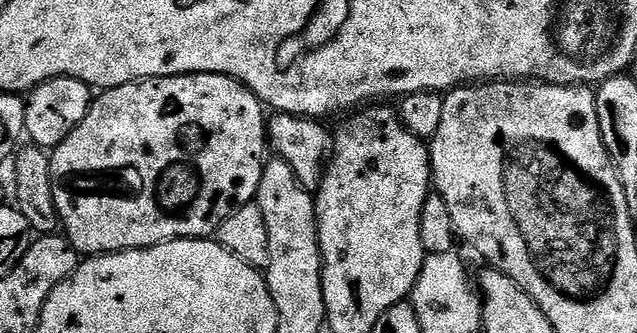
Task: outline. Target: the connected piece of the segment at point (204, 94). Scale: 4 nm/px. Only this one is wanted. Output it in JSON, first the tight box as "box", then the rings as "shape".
{"box":[50,73,268,255],"shape":[[[187,73],[181,77],[149,77],[146,81],[131,81],[117,89],[103,90],[93,100],[90,111],[58,148],[50,153],[50,179],[54,187],[54,203],[60,216],[63,236],[81,255],[124,253],[127,249],[149,249],[183,237],[208,239],[219,234],[220,225],[241,205],[255,202],[258,183],[266,164],[268,121],[265,106],[242,82],[221,73]]]}

